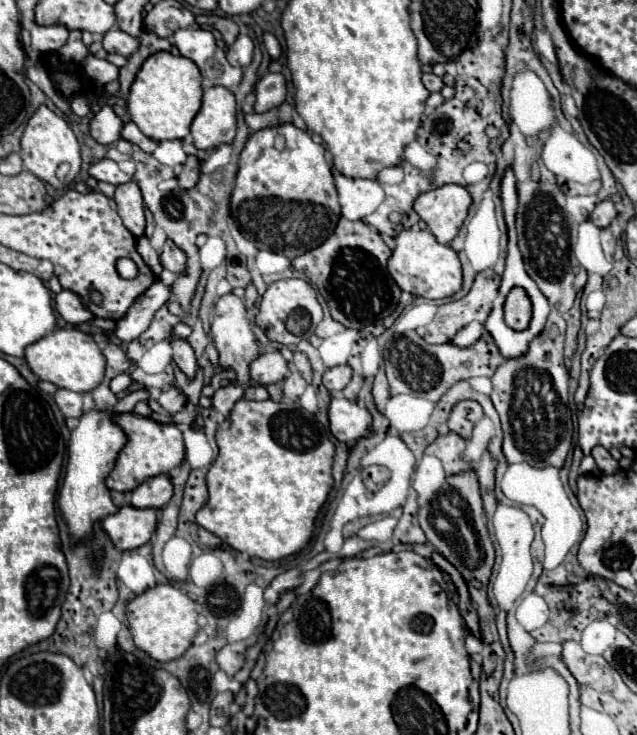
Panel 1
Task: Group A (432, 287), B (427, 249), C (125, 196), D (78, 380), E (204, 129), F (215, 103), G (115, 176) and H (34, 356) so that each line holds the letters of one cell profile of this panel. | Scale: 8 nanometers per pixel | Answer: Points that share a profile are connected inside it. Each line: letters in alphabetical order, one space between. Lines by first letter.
A B
C
D H
E F
G

